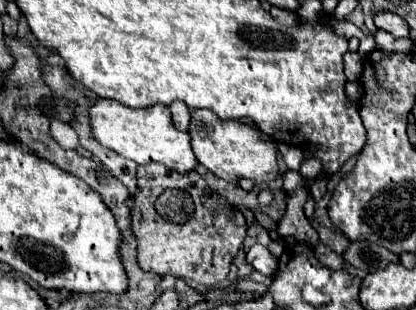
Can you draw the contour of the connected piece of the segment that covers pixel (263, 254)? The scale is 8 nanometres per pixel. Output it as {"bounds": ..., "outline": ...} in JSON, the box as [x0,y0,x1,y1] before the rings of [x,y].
{"bounds":[246,244,277,277],"outline":[[[254,244],[246,253],[246,261],[253,264],[253,268],[262,274],[274,277],[277,271],[277,258],[274,257],[266,246]]]}

